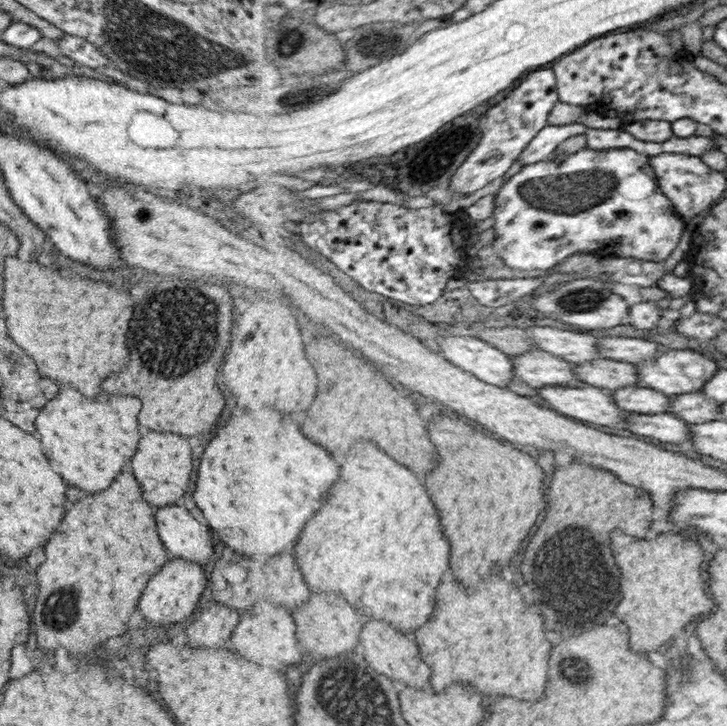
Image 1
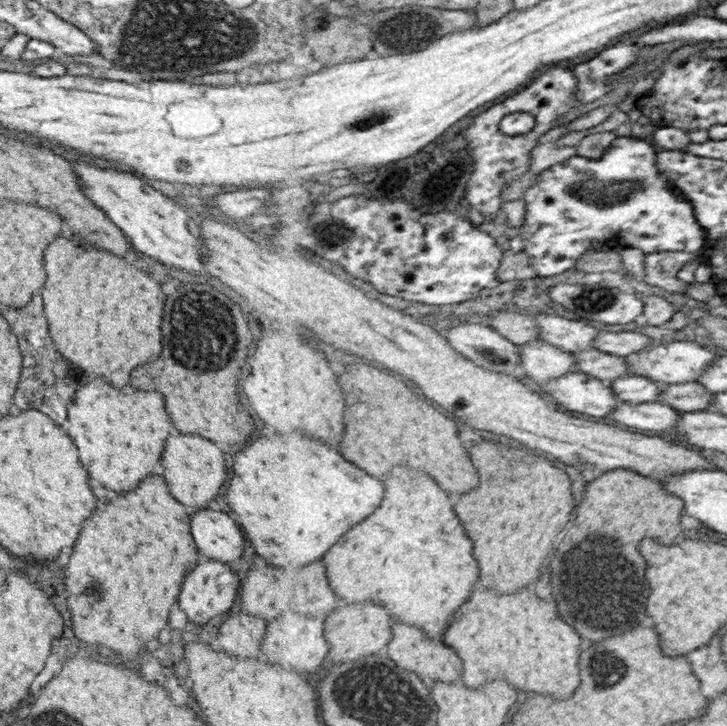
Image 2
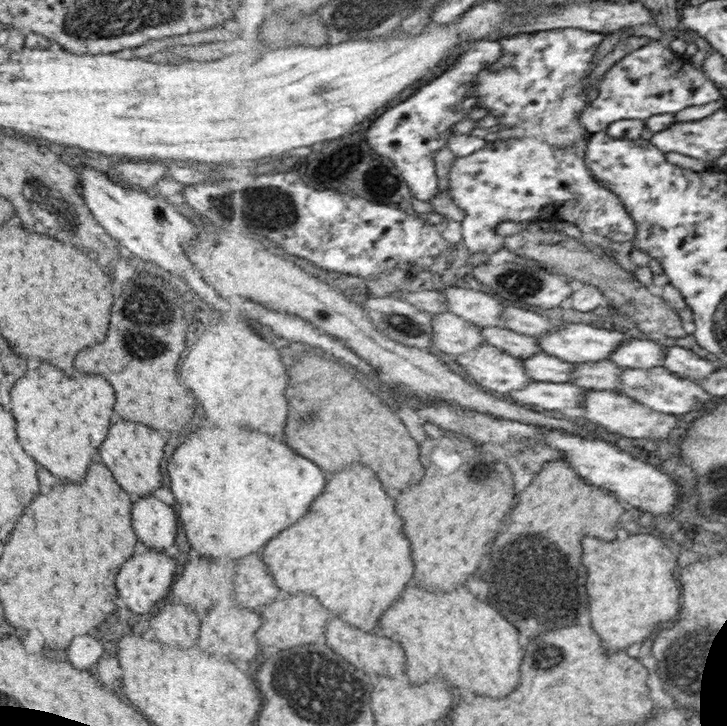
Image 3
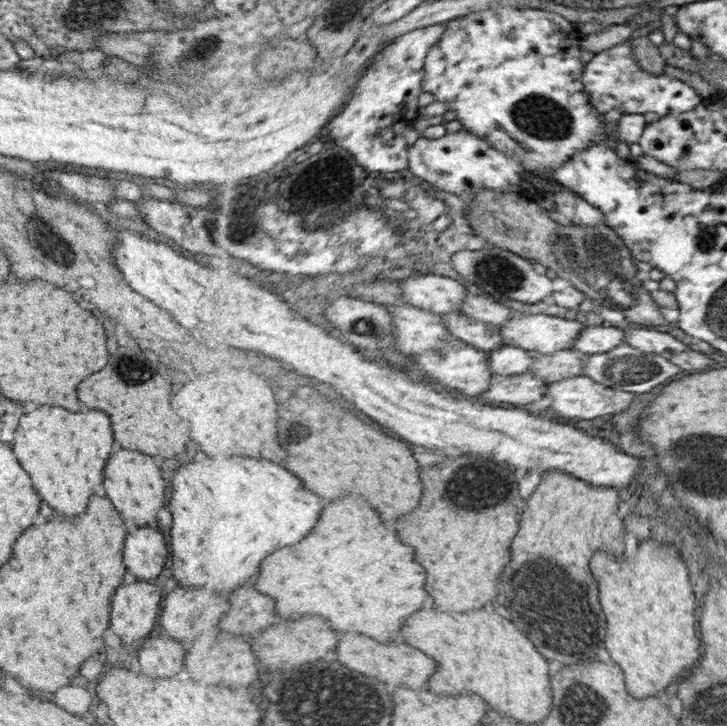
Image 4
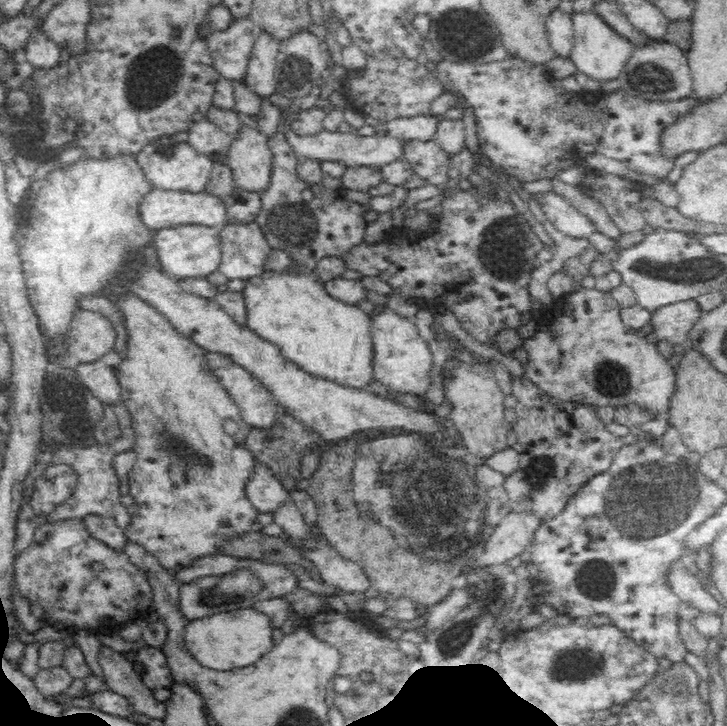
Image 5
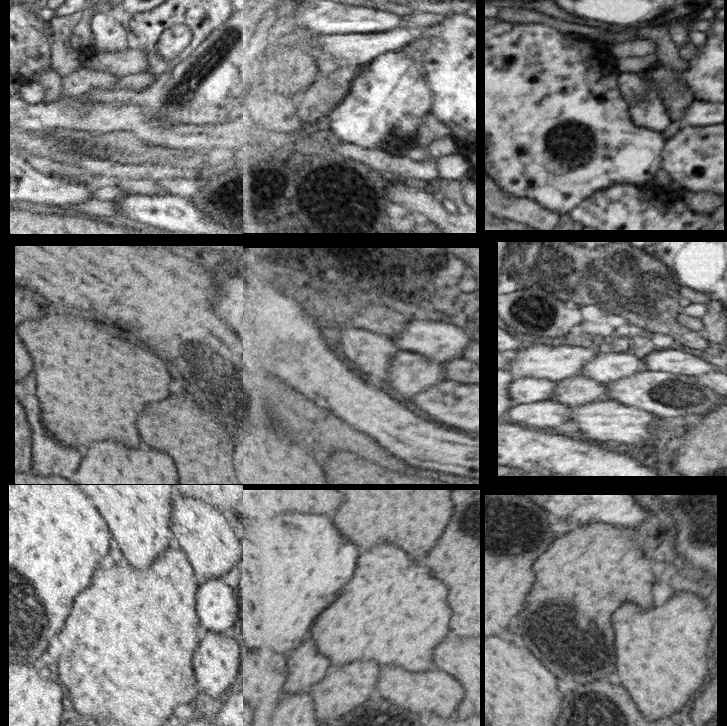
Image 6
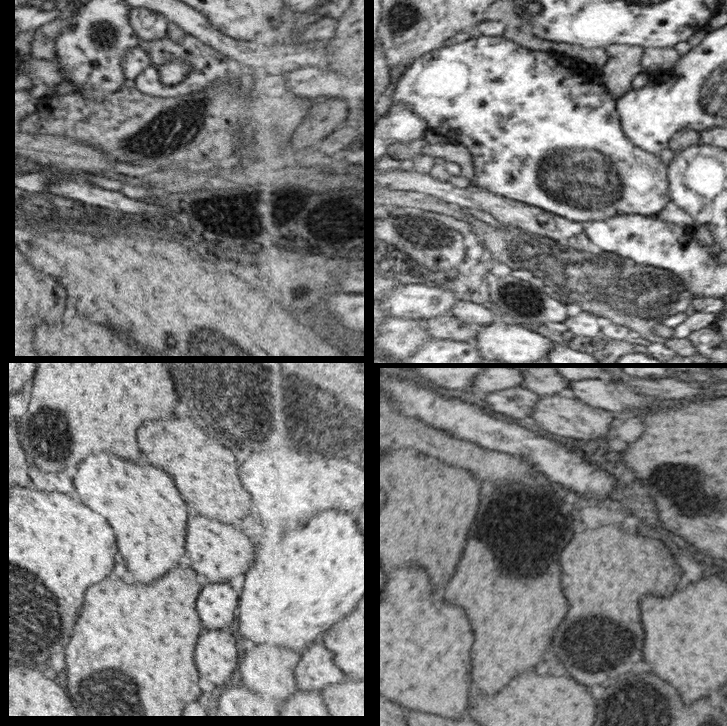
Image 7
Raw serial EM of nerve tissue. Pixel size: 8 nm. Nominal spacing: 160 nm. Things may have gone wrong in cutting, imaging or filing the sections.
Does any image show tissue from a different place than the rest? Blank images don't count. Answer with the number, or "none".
5

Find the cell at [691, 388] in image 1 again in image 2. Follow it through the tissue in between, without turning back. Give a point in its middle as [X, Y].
[682, 362]

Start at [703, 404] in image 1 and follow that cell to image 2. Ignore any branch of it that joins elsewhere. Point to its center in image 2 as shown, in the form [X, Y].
[692, 397]

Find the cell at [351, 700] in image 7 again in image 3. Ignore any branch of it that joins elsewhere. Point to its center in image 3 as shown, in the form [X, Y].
[290, 623]

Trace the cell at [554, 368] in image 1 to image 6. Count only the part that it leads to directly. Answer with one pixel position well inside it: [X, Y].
[409, 373]

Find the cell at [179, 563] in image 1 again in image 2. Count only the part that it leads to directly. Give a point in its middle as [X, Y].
[210, 590]

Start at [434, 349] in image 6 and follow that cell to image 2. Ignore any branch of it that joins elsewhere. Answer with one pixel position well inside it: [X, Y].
[568, 334]

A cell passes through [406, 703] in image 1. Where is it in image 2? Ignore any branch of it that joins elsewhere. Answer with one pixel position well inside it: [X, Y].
[464, 715]

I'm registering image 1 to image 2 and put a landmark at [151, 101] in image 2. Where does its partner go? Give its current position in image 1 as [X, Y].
[120, 108]

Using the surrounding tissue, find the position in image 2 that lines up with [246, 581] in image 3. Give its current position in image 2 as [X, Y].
[311, 608]

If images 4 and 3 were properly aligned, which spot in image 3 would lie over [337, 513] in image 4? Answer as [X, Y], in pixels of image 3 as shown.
[341, 503]

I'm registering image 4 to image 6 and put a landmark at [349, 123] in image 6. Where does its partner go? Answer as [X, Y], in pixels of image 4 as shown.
[336, 127]

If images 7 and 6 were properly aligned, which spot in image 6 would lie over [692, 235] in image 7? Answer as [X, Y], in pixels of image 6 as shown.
[674, 214]

